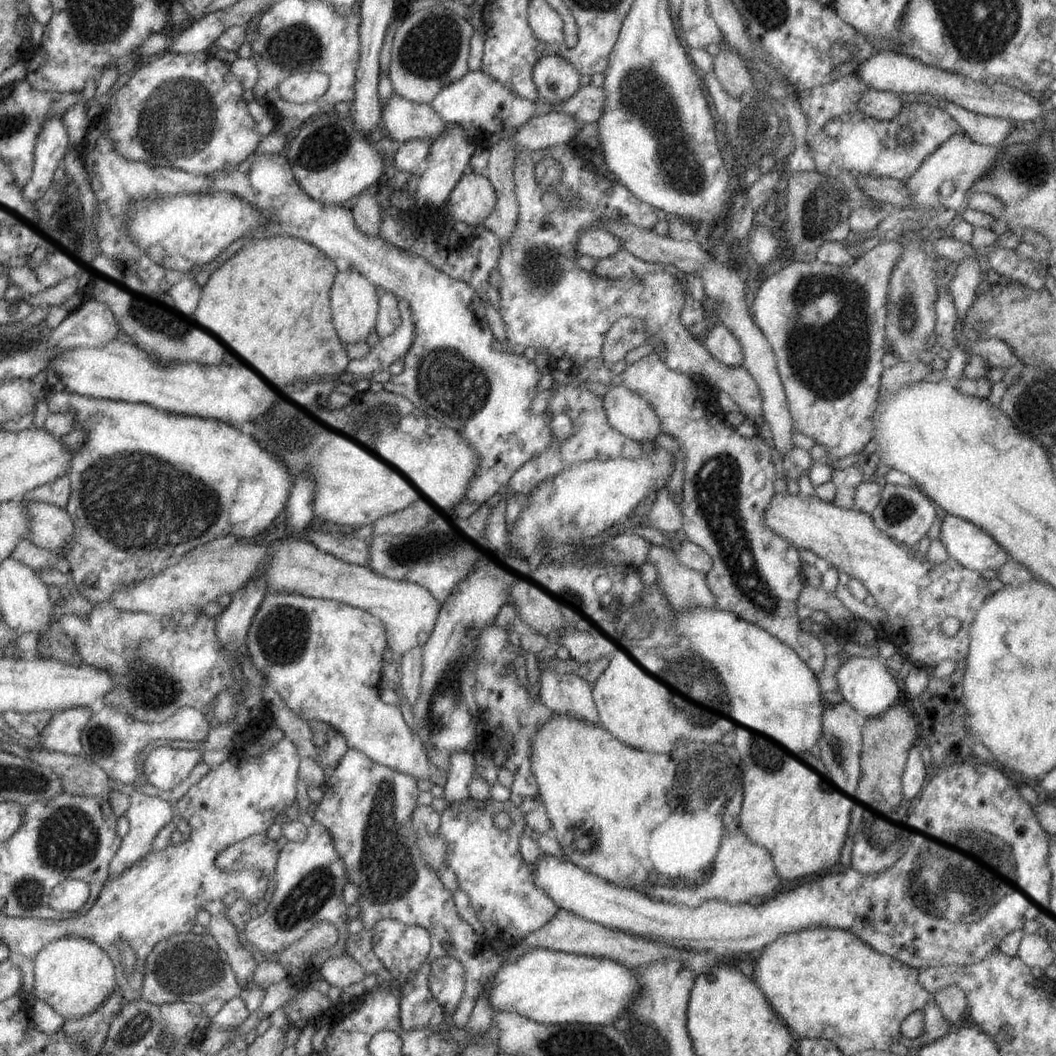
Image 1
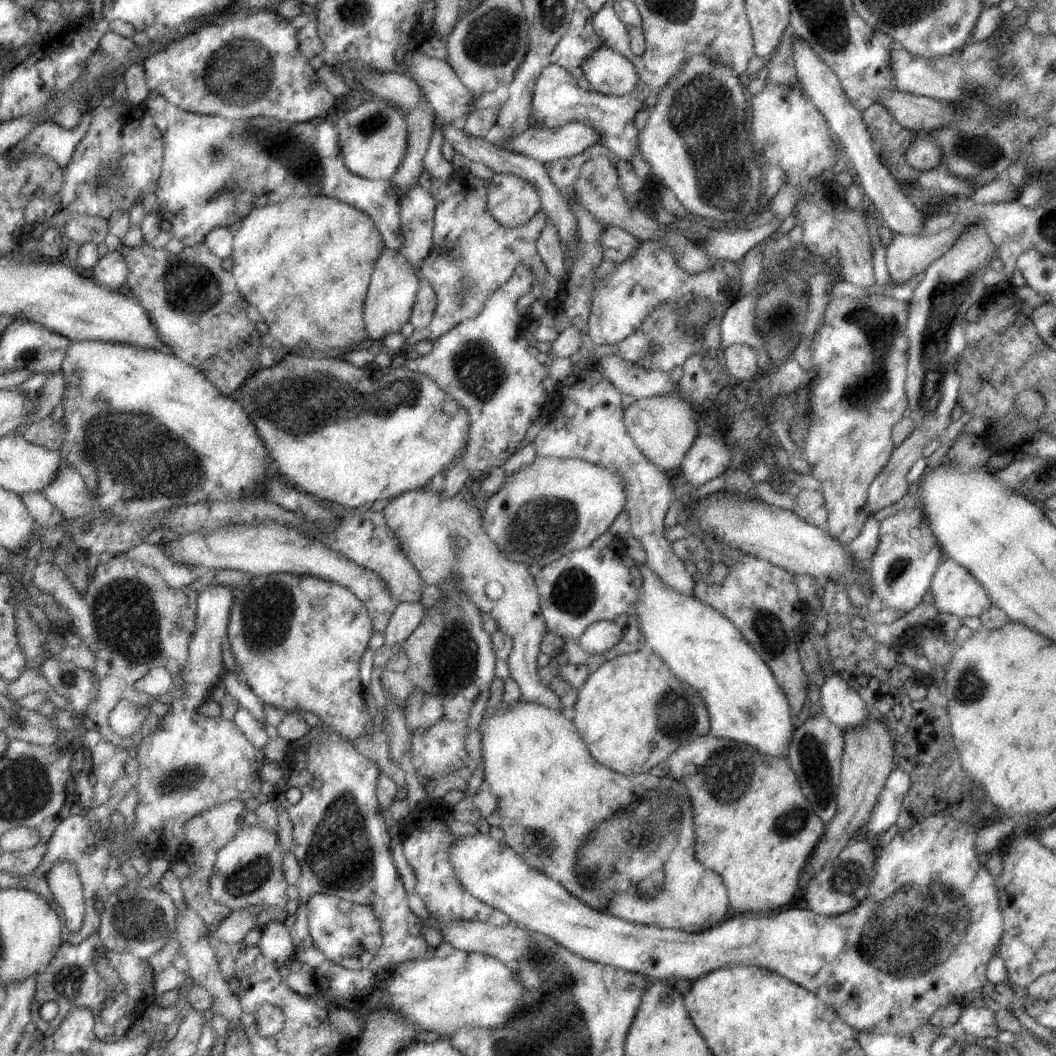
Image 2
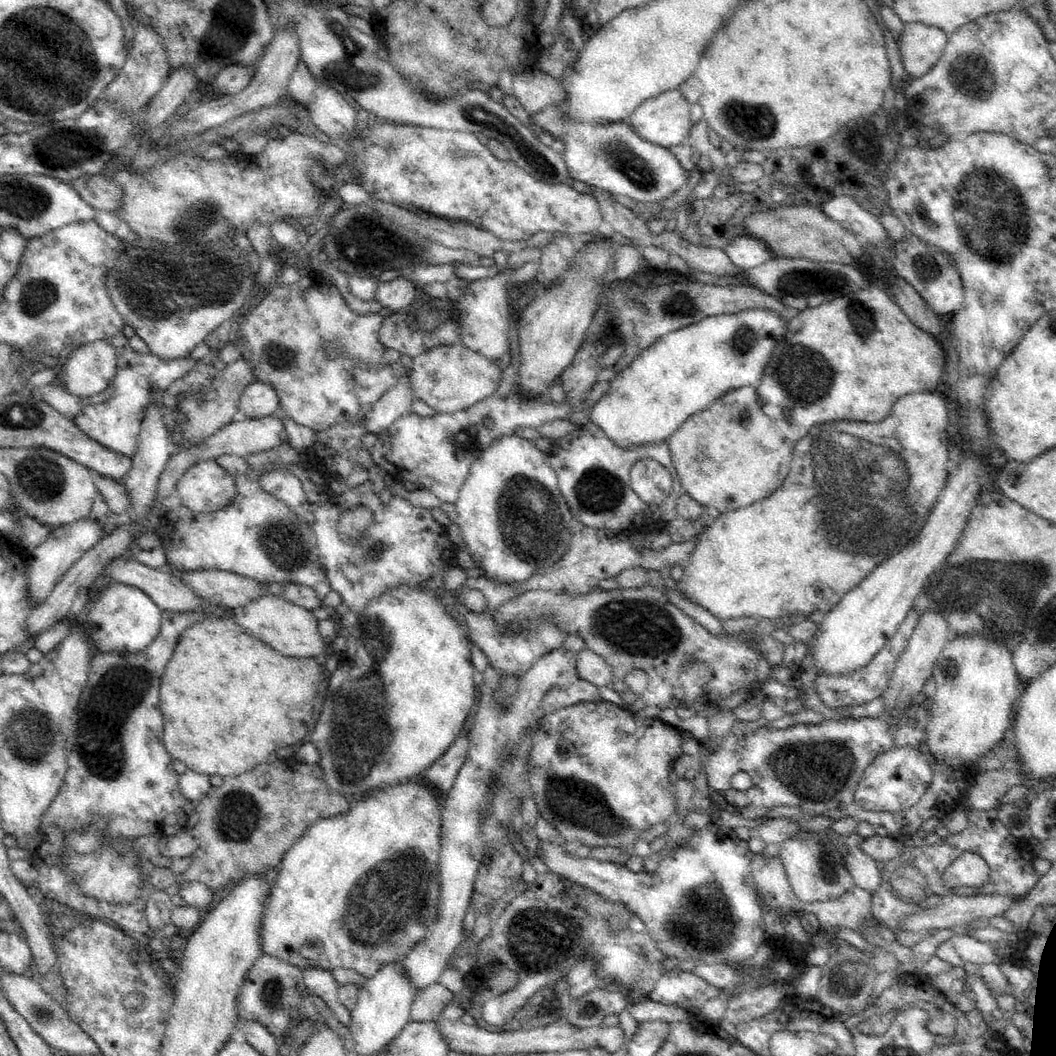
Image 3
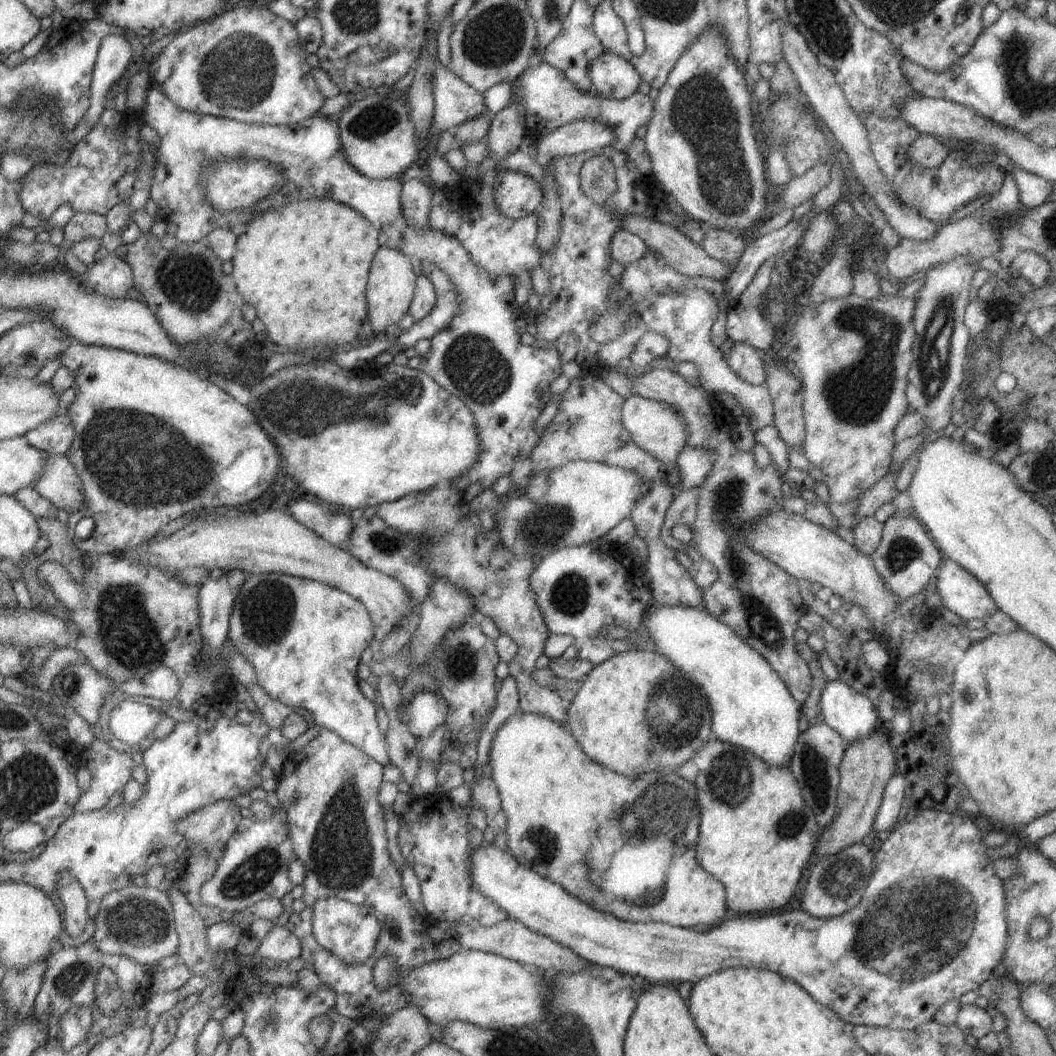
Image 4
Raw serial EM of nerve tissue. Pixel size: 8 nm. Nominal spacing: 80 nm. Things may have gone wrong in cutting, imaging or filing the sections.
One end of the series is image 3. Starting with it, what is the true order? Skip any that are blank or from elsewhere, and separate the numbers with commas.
3, 2, 4, 1

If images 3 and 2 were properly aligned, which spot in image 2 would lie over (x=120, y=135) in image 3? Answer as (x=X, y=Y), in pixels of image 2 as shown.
(x=845, y=58)

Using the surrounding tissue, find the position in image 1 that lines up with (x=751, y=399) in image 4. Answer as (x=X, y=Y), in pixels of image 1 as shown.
(x=730, y=377)

